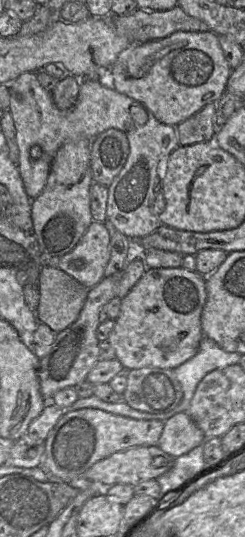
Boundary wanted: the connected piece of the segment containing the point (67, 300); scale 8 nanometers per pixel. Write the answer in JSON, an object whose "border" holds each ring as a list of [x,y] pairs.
{"border":[[[43,266],[38,278],[39,305],[35,311],[40,323],[49,326],[55,333],[61,332],[75,322],[84,306],[88,289],[66,274],[51,266]]]}

